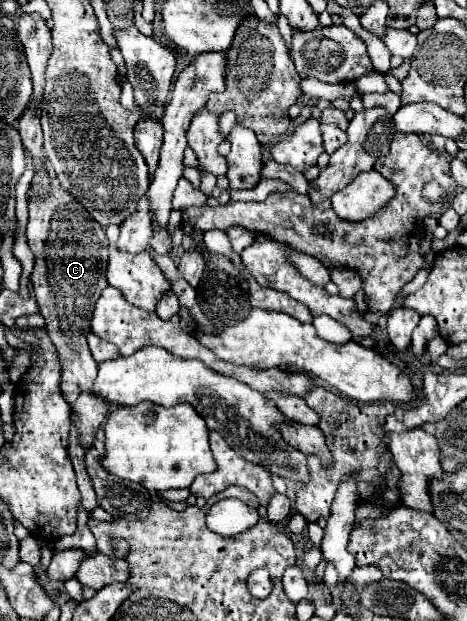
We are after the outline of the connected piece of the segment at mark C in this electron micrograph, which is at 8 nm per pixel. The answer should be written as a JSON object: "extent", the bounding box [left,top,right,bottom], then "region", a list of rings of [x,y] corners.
{"extent":[28,169,108,451],"region":[[[42,169],[34,177],[34,185],[50,185],[54,193],[48,197],[34,197],[30,203],[28,217],[28,247],[36,255],[36,265],[30,275],[34,285],[34,297],[40,307],[40,315],[46,321],[46,331],[60,355],[62,363],[62,379],[60,393],[78,415],[78,443],[84,451],[94,445],[96,431],[104,423],[108,415],[108,403],[98,397],[94,389],[94,379],[98,371],[98,363],[94,361],[86,337],[90,333],[90,317],[94,313],[94,305],[106,281],[106,265],[108,265],[108,239],[104,227],[98,225],[88,213],[78,207],[78,201],[66,193],[56,179]]]}

